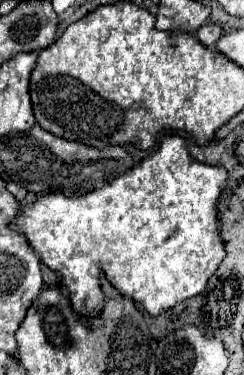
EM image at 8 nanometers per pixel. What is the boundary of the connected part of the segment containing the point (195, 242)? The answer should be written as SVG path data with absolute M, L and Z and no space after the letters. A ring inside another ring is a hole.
M164 136L156 154L142 160L136 168L132 168L132 172L126 172L96 192L84 196L38 196L34 204L22 210L22 216L16 220L16 228L28 238L42 262L60 276L60 282L66 286L71 306L77 314L98 316L102 311L104 296L98 282L98 268L102 268L118 292L130 292L134 302L146 302L146 312L158 316L182 300L200 294L224 258L226 250L220 236L220 218L216 208L226 180L228 172L224 166L208 166L198 162L188 154L184 138Z

